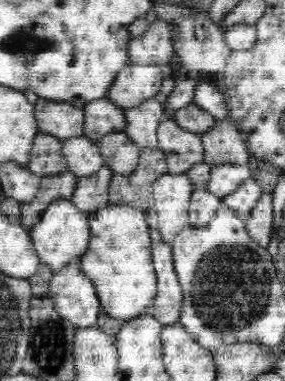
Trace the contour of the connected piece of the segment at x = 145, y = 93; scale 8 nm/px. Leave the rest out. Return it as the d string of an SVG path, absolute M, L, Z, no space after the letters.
M131 63L107 90L107 99L123 109L138 107L160 93L163 81L159 65Z

